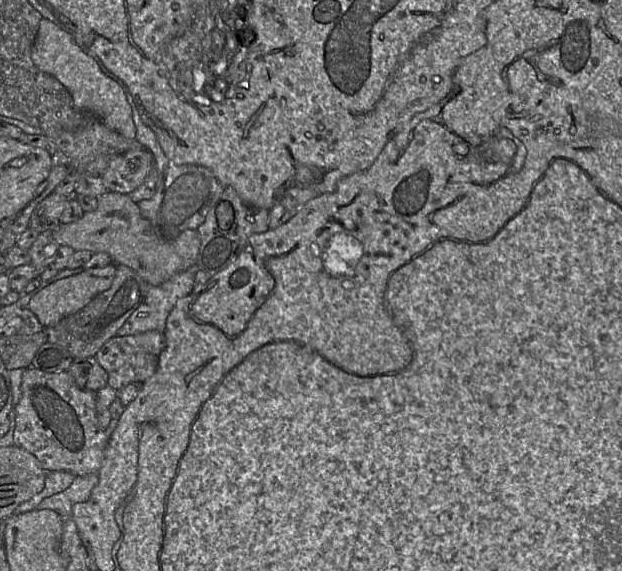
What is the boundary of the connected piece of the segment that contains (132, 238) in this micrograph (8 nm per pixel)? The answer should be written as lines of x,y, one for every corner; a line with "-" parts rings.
107,191
97,198
96,210
84,212
79,220
61,224
54,230
54,238
60,246
69,246
75,251
87,250
93,254
107,253
112,263
130,267
152,286
161,285
181,271
195,268
200,249
197,230
187,229
168,239
152,228
128,194

